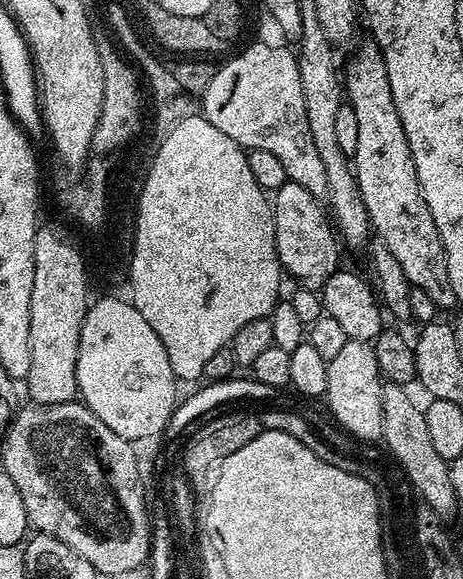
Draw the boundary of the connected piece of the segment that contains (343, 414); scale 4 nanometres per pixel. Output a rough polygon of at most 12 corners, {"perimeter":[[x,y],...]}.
{"perimeter":[[369,342],[327,362],[324,403],[354,438],[382,437],[382,387]]}

